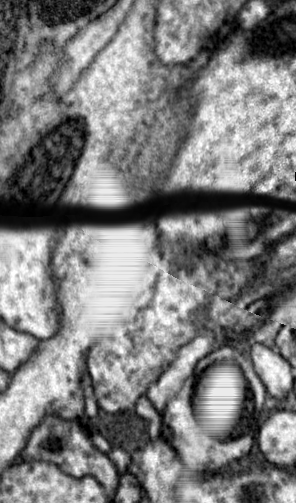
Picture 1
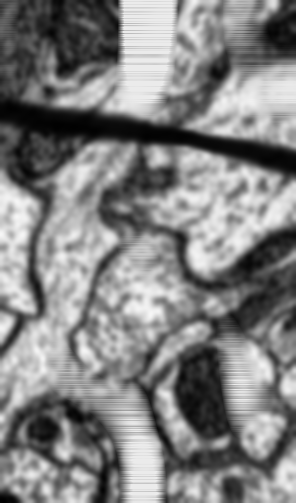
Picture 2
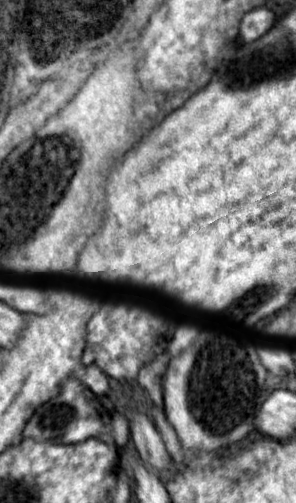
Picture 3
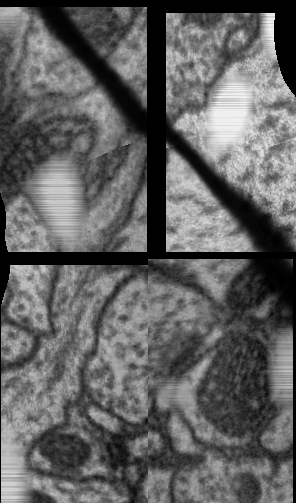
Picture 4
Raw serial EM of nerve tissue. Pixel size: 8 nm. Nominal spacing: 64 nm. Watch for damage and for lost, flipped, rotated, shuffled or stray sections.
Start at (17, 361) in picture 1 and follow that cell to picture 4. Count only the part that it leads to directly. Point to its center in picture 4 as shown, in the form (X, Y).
(10, 345)

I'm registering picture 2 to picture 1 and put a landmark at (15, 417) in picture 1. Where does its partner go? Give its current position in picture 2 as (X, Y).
(4, 402)

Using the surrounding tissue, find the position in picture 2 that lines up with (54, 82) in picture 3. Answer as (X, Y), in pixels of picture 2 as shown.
(71, 98)

